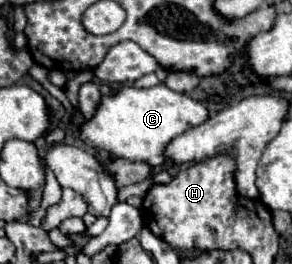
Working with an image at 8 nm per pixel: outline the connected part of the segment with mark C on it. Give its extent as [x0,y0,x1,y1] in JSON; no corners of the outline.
[80,83,208,167]

